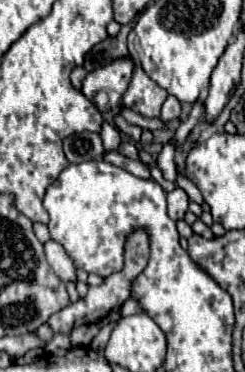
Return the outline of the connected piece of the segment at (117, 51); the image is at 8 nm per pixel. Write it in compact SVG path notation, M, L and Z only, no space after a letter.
M131 21L129 25L123 25L117 37L107 37L105 41L97 43L97 45L89 51L89 55L85 55L83 67L85 67L87 71L93 71L93 69L105 67L105 65L109 65L109 63L113 63L113 61L117 61L117 59L129 57L129 51L127 51L127 35L129 35L129 31L133 29L133 25L135 25L135 21Z

